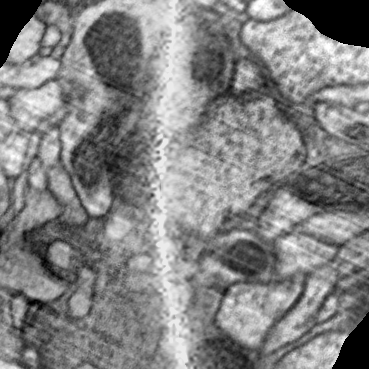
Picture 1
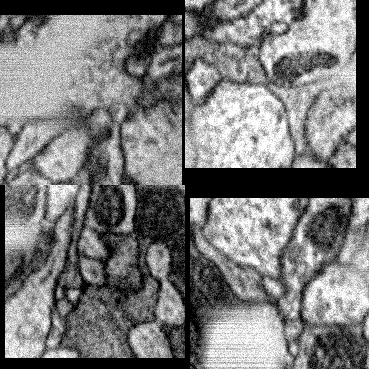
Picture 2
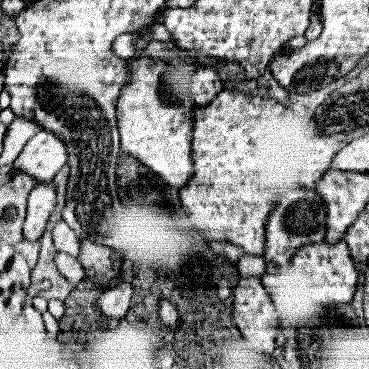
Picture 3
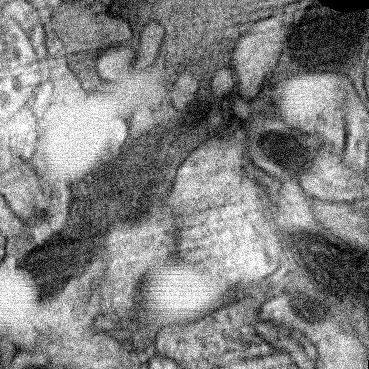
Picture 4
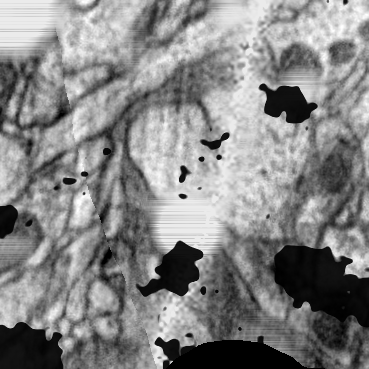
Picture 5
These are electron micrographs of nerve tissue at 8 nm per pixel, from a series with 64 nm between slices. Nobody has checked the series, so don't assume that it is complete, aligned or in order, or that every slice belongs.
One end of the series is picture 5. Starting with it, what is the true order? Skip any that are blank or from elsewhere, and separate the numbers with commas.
5, 2, 3, 4, 1

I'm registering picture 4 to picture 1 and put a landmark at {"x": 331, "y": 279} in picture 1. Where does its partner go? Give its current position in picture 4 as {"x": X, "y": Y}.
{"x": 363, "y": 174}

